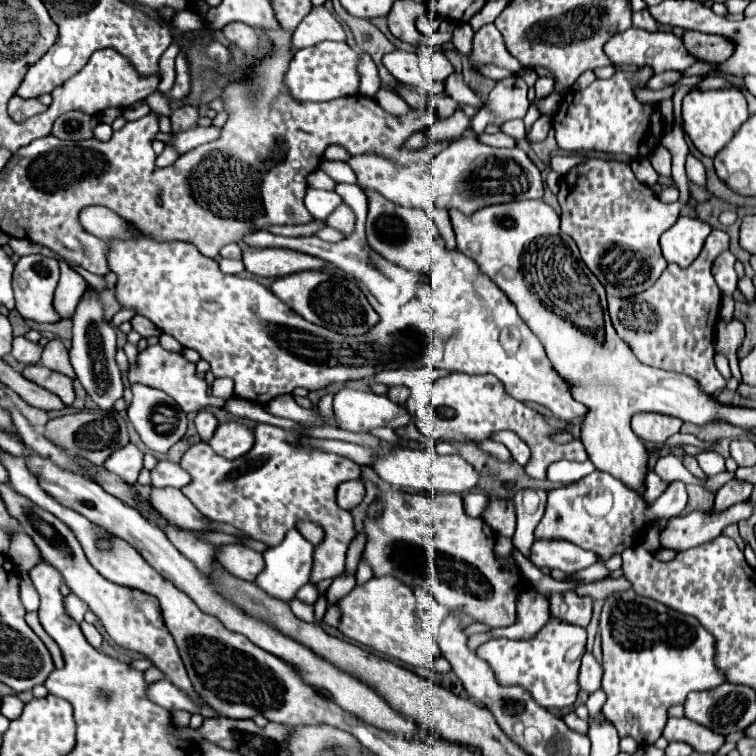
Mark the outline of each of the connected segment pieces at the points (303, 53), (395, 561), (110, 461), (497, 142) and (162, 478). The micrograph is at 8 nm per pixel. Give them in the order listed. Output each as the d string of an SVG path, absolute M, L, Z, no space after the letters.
M324 41L294 53L290 67L284 75L284 89L296 101L330 101L338 97L356 95L360 87L358 75L360 53L352 49L348 43L332 43Z
M398 489L382 491L376 499L382 505L378 517L364 519L366 549L362 559L372 567L374 577L392 575L408 587L424 587L436 601L452 611L462 611L484 623L488 627L508 627L516 619L516 595L522 589L522 577L502 569L500 561L494 557L496 533L488 529L482 517L470 517L464 511L464 501L460 495L434 493L434 495L412 495Z
M128 443L128 445L116 449L112 453L112 457L108 457L104 461L104 469L108 469L110 473L118 475L120 479L124 479L128 483L136 483L138 473L142 469L142 451L136 445Z
M480 133L478 135L478 139L482 141L482 143L486 143L486 145L492 145L492 147L516 147L516 139L512 139L510 135L506 135L506 133L496 133L496 135L488 135L488 133Z
M162 459L156 463L156 467L150 471L152 475L152 485L156 487L184 487L190 481L190 475L178 465L168 459Z

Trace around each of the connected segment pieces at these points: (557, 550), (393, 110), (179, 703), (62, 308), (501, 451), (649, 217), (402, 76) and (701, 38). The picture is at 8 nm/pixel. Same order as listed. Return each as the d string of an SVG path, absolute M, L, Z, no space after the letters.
M538 539L530 547L530 561L538 569L562 569L564 573L578 573L594 563L598 563L598 555L570 541L544 541Z
M380 89L374 99L390 115L406 115L410 111L410 105L398 93L392 93L388 89Z
M168 679L150 683L146 689L146 695L152 703L156 703L164 709L186 709L190 713L200 713L204 717L216 715L216 711L212 711L212 707L208 707L208 705L198 707L196 703L192 703L192 699L188 695L184 695L180 689L176 689Z
M58 261L58 263L60 281L58 281L58 287L54 291L54 311L60 313L60 319L68 319L68 317L72 317L80 297L86 291L86 281L82 279L82 275L72 271L68 267L68 263L64 261Z
M486 440L477 446L501 462L511 461L512 457L506 446L492 440Z
M682 86L673 95L674 120L677 124L672 132L665 133L661 139L662 146L672 154L672 177L679 188L678 201L670 205L662 203L648 185L640 183L634 177L626 161L594 159L594 157L586 159L576 169L572 169L572 173L576 171L576 179L570 183L572 187L566 185L568 187L566 197L564 197L566 177L560 179L558 191L558 203L562 207L560 229L576 241L582 261L598 277L606 293L612 297L632 297L638 295L640 291L646 291L658 281L658 277L668 265L666 259L662 257L658 239L662 231L666 231L676 223L690 195L689 180L685 171L689 148L681 125L682 100L694 88L695 86Z
M392 51L384 55L382 59L384 67L402 83L420 87L420 67L418 67L418 55L408 51Z
M686 31L682 39L686 49L706 63L722 63L730 59L736 47L734 41L730 41L724 35L706 35L698 31Z

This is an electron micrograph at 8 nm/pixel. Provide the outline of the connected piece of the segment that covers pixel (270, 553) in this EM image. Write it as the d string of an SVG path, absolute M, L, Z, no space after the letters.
M296 529L288 531L284 541L276 547L268 547L262 557L264 557L264 569L258 573L256 577L256 585L266 591L270 597L280 599L280 601L292 601L298 593L300 587L304 587L310 581L310 569L312 569L312 553L314 553L314 545L308 543Z

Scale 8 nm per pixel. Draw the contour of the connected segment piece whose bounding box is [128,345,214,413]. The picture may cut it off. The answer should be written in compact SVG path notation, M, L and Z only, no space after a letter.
M150 345L146 351L142 351L138 355L138 365L130 367L130 371L128 371L128 381L156 387L156 389L168 393L186 413L202 411L202 409L214 405L214 399L208 395L206 381L196 375L196 365L188 363L180 353L170 353L170 351L162 349L160 345Z

